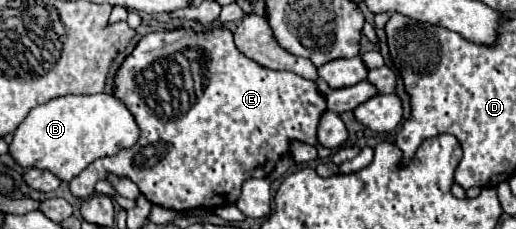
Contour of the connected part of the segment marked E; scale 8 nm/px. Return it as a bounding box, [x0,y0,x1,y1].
[70,25,332,211]

